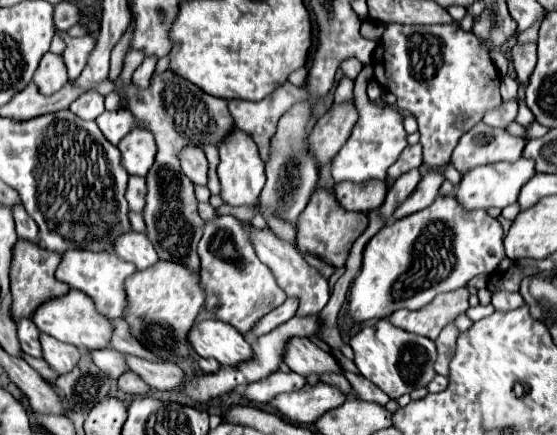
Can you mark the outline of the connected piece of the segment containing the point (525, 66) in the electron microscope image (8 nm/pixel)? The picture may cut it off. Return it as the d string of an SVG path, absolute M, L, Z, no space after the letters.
M525 42L525 44L515 44L511 50L517 80L525 86L529 82L529 76L537 64L537 44L535 42Z

